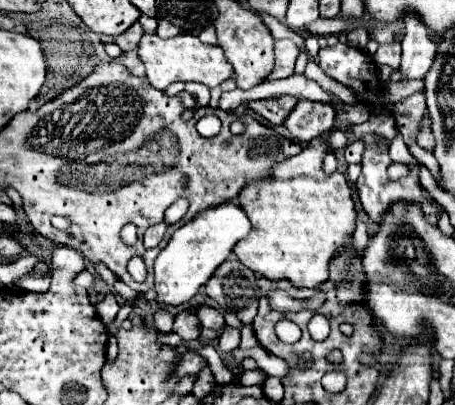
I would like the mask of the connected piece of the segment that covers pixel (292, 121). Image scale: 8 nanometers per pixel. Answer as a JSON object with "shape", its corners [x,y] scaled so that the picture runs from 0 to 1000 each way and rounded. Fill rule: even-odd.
{"shape":[[[657,249],[648,269],[626,294],[626,314],[644,328],[662,353],[679,353],[692,338],[719,333],[736,304],[736,274],[723,254],[697,249]]]}

